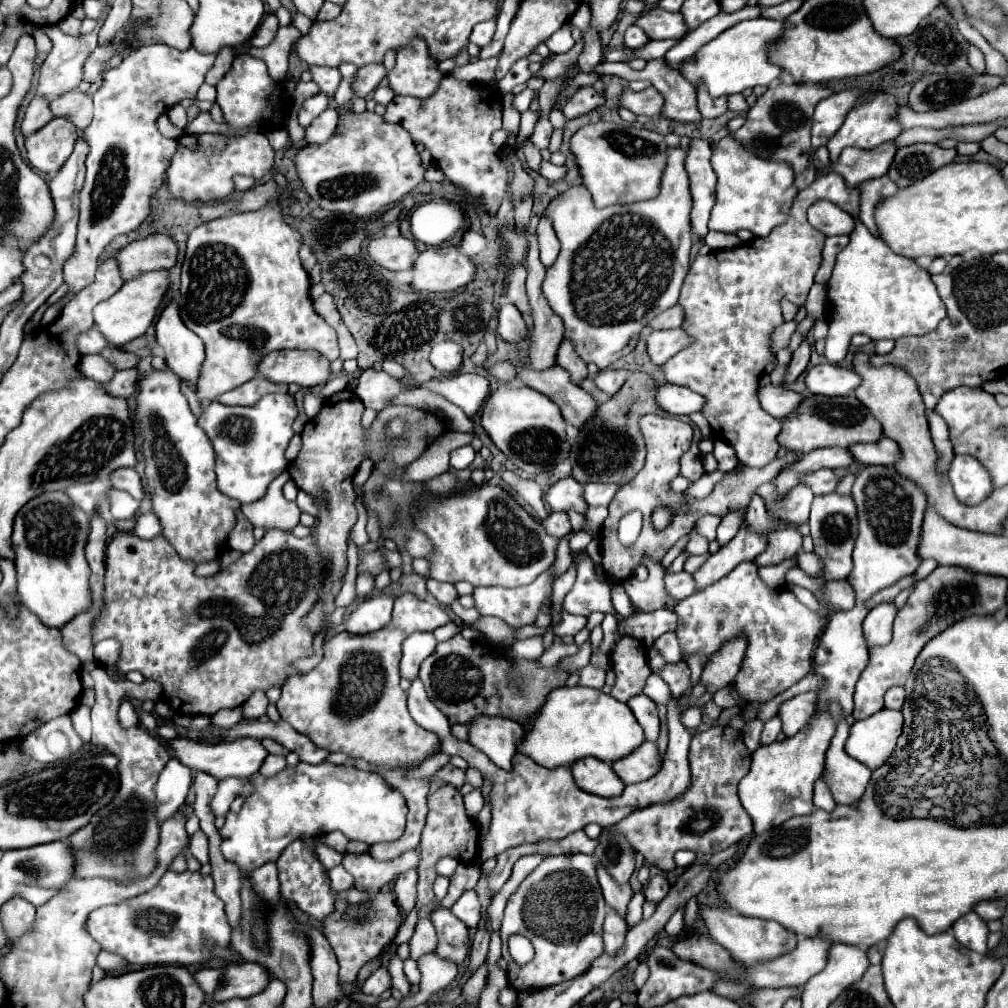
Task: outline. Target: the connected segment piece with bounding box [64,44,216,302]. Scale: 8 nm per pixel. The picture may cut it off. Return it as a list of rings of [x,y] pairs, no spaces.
[[[150,44],[150,46],[140,46],[130,56],[126,56],[118,68],[110,68],[104,74],[100,88],[92,94],[94,120],[86,130],[82,130],[82,138],[86,140],[90,152],[86,158],[86,182],[80,192],[76,254],[64,264],[64,282],[70,286],[70,292],[64,296],[64,302],[68,302],[78,290],[82,290],[94,280],[98,258],[104,252],[106,244],[118,234],[128,234],[136,230],[140,222],[150,214],[150,198],[162,186],[166,168],[170,166],[170,158],[176,152],[176,140],[164,138],[158,132],[156,118],[168,112],[180,100],[196,98],[196,90],[204,82],[206,72],[212,68],[214,58],[216,56],[200,54],[194,48],[180,52],[166,44]]]

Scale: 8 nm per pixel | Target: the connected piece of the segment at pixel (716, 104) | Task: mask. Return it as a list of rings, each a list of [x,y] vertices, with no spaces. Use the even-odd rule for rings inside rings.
[[[698,88],[698,108],[704,118],[718,118],[728,110],[728,98],[720,96],[712,100],[708,92],[704,92],[704,88]]]

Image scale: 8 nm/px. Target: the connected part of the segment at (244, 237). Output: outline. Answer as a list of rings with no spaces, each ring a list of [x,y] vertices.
[[[270,204],[256,212],[242,212],[200,224],[188,236],[188,250],[180,280],[180,316],[184,324],[202,338],[206,360],[200,368],[198,398],[212,402],[220,394],[248,382],[256,364],[272,350],[316,350],[328,360],[338,358],[336,332],[312,308],[308,296],[308,274],[300,266],[298,248],[302,236],[284,220],[278,206]]]

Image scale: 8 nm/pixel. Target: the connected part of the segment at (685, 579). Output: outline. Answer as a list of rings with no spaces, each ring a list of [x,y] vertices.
[[[678,572],[678,574],[666,574],[666,590],[672,598],[676,600],[684,600],[686,596],[694,594],[698,588],[696,588],[696,582],[694,582],[694,576],[688,574],[688,572]]]

